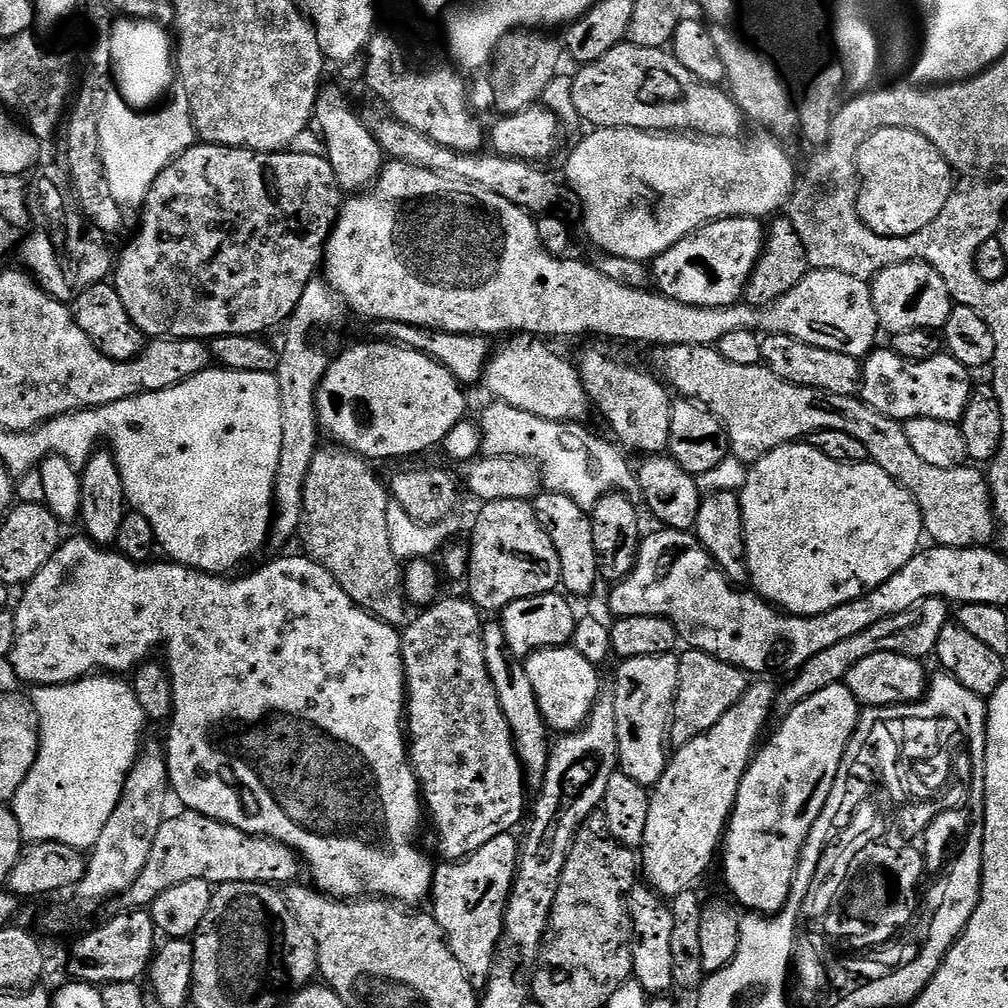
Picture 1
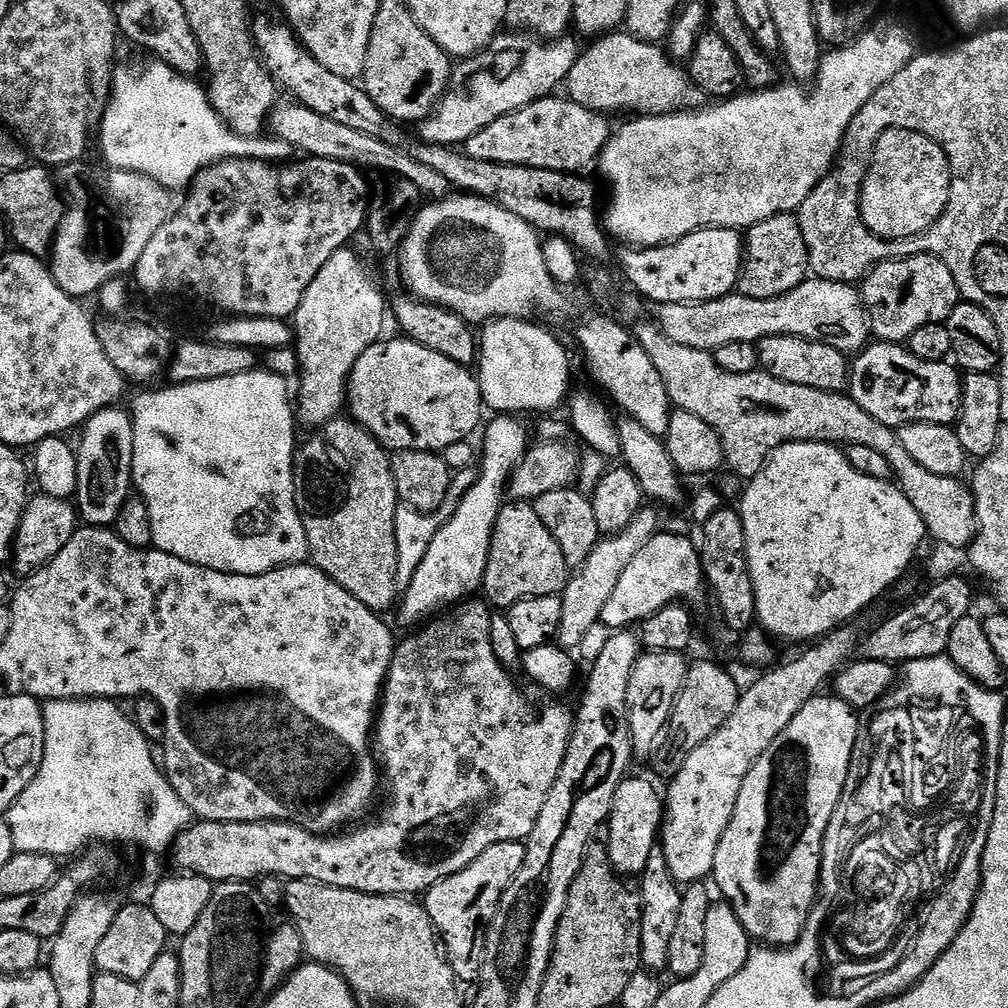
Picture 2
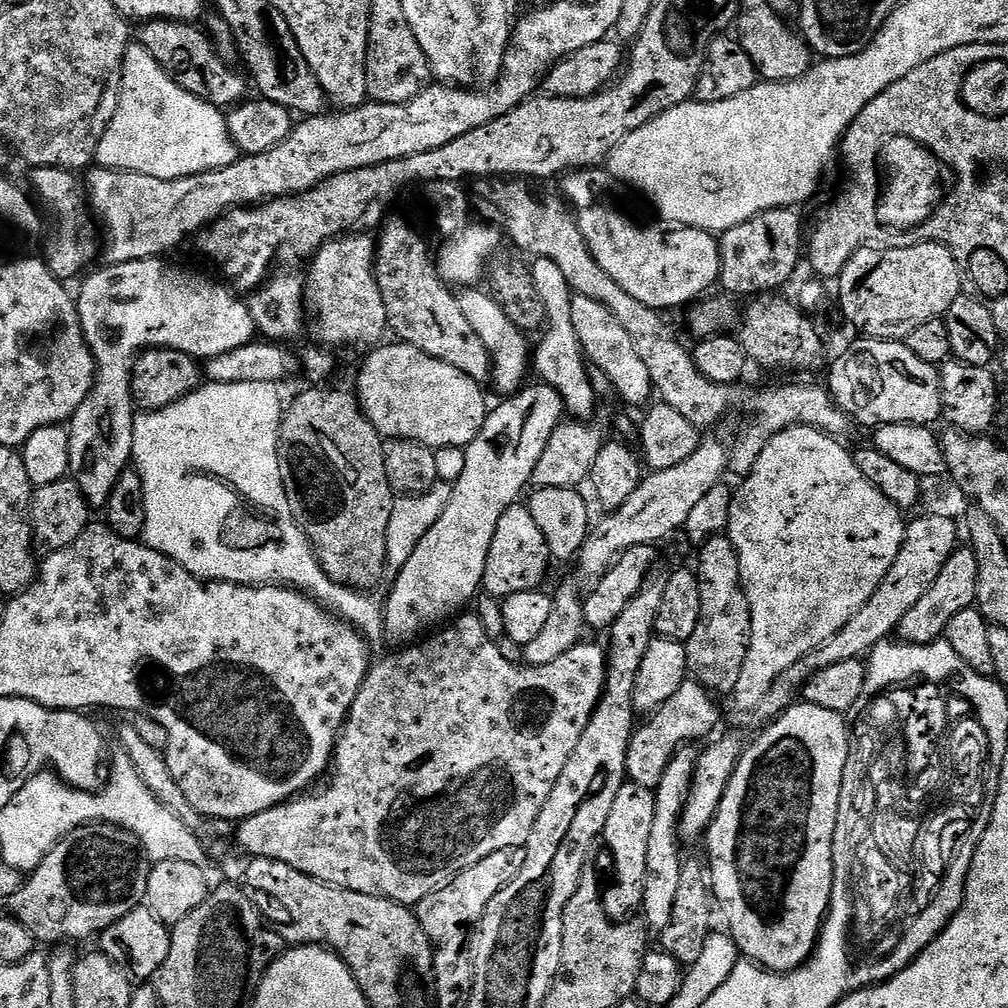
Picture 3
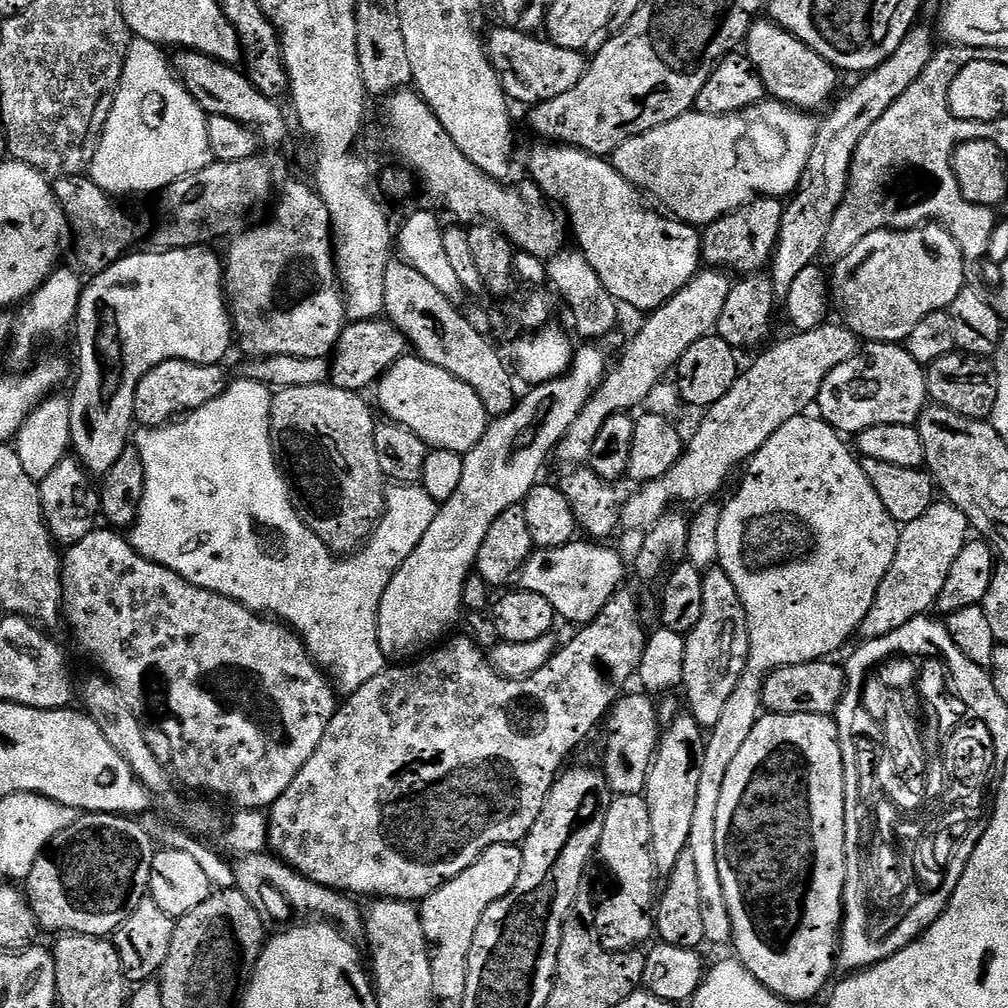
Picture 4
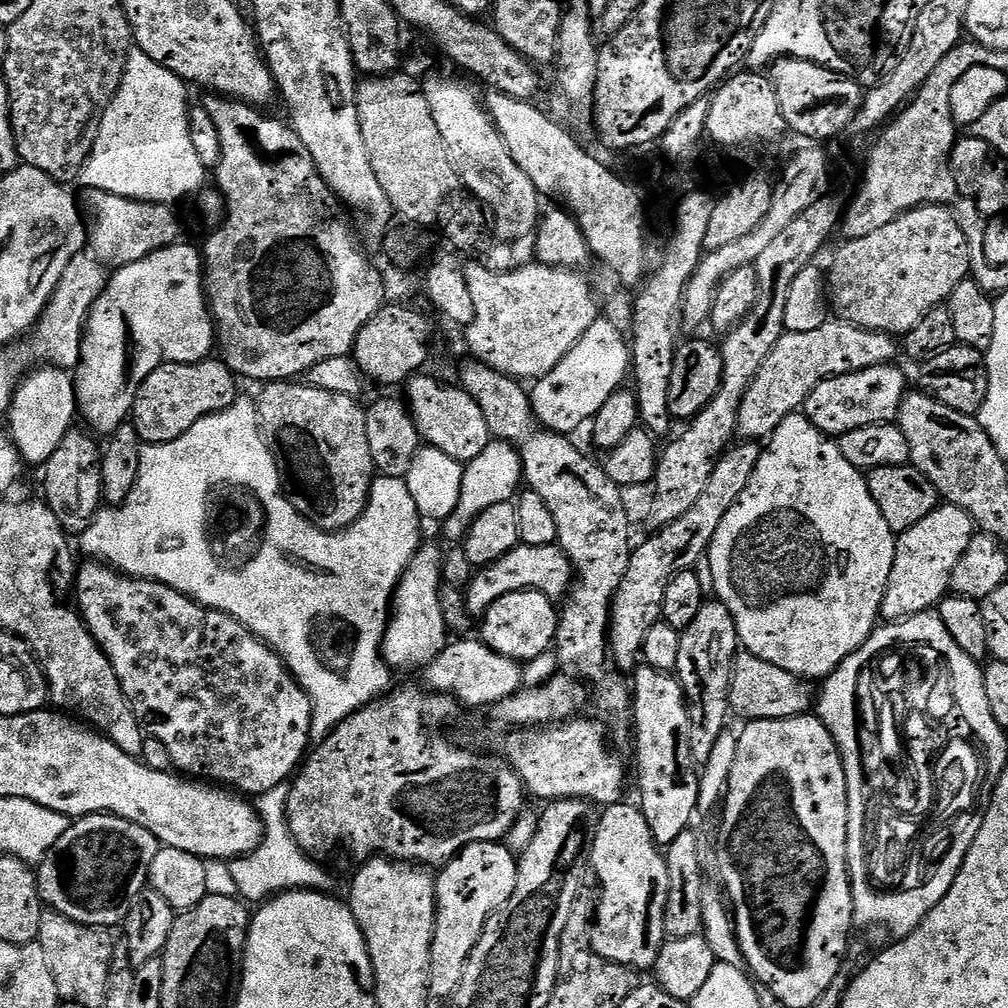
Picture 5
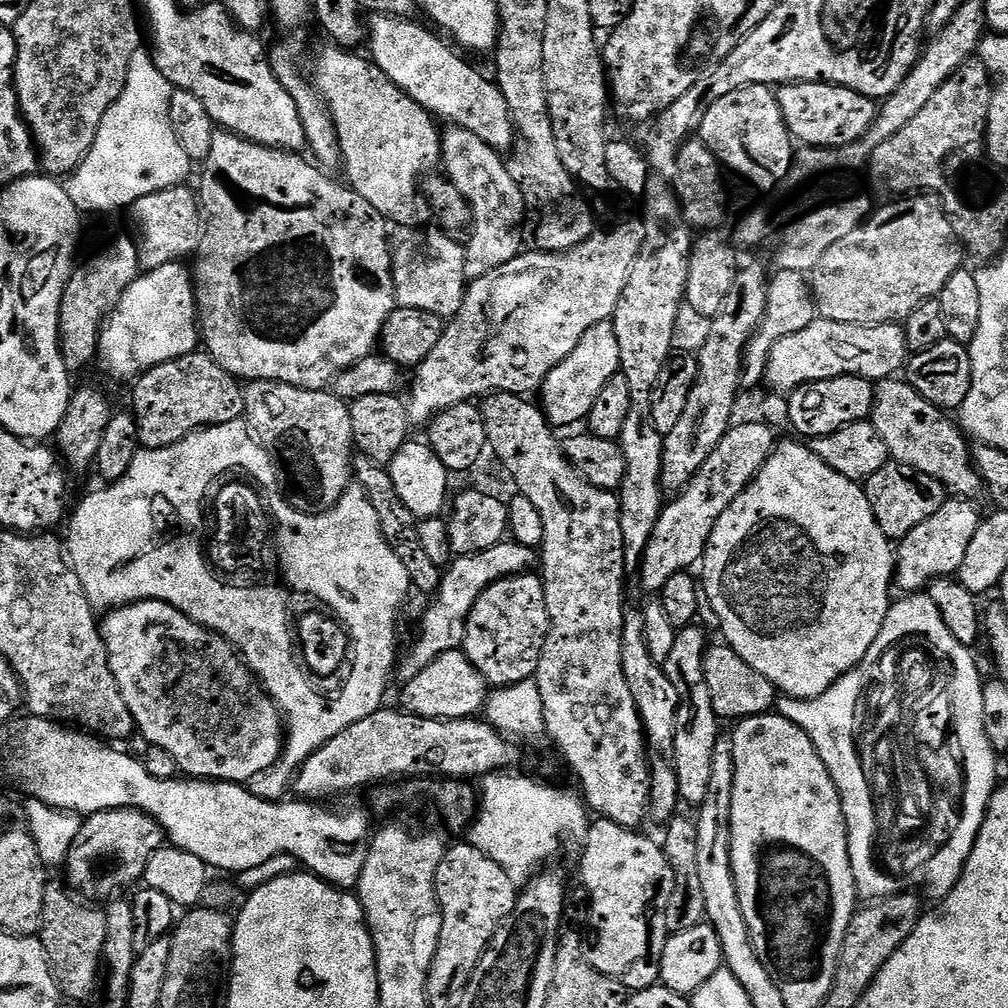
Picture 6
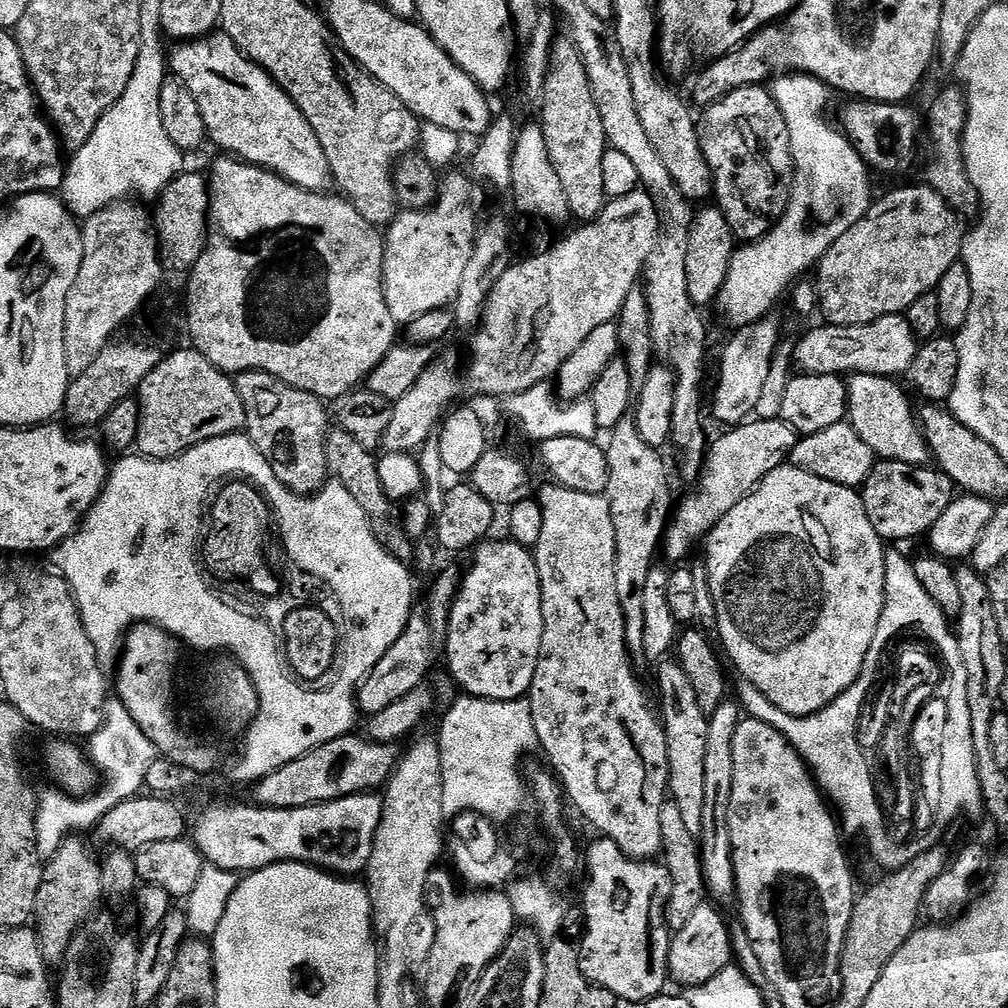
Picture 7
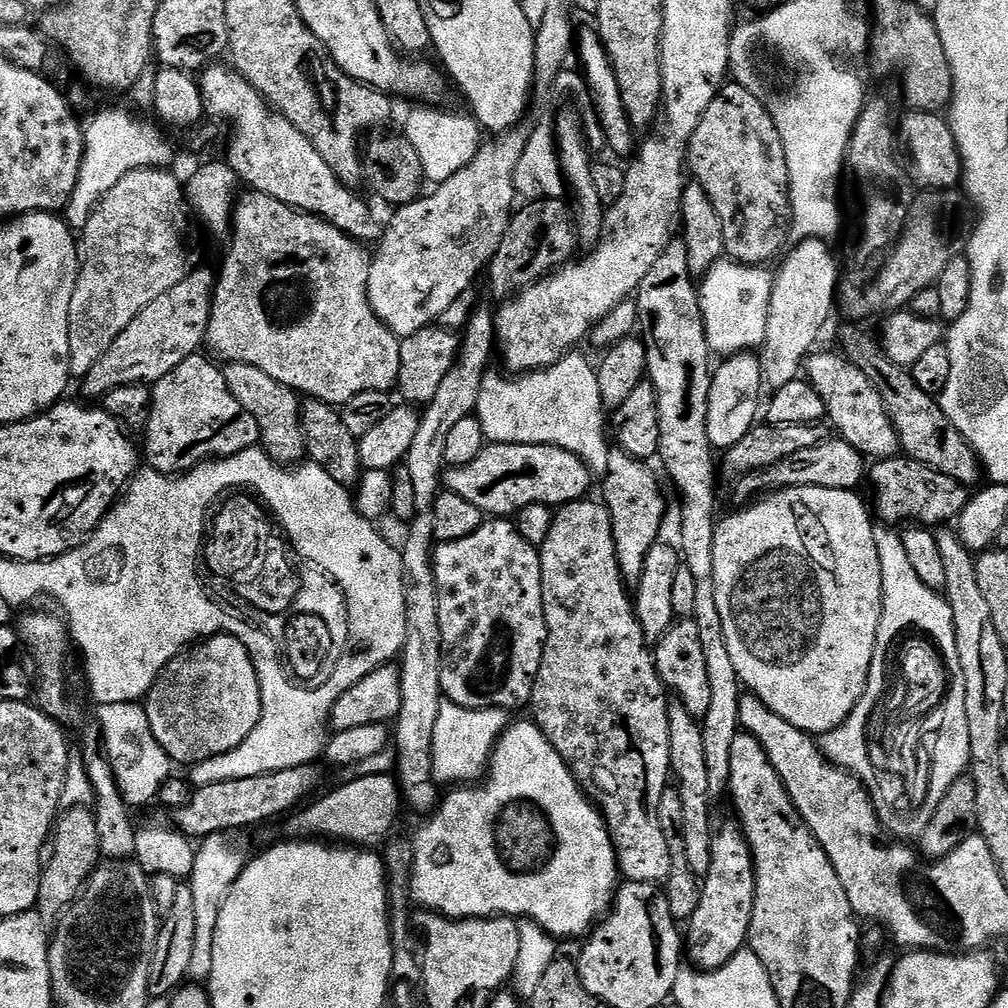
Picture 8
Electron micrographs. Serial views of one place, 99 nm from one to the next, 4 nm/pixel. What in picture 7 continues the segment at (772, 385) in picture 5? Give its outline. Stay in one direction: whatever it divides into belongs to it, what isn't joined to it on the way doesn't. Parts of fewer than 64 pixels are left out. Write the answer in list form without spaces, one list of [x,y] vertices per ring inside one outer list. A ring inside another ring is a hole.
[[[907,315],[887,316],[878,318],[873,324],[855,324],[849,328],[823,326],[808,332],[794,346],[794,364],[801,373],[809,376],[840,376],[847,374],[870,374],[871,376],[890,376],[900,378],[912,368],[912,363],[918,351],[918,341],[914,330],[910,330]]]

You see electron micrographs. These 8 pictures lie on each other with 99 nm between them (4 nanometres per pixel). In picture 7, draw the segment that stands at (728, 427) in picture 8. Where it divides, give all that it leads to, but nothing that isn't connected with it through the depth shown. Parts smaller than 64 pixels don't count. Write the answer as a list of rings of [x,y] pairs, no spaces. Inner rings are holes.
[[[772,318],[757,320],[754,324],[746,324],[735,329],[736,332],[728,340],[724,353],[720,356],[720,378],[716,382],[716,401],[711,401],[710,412],[724,423],[724,426],[743,424],[755,413],[758,406],[758,398],[765,386],[766,378],[769,377],[771,362],[774,360],[777,348],[782,343],[780,328],[772,321]]]

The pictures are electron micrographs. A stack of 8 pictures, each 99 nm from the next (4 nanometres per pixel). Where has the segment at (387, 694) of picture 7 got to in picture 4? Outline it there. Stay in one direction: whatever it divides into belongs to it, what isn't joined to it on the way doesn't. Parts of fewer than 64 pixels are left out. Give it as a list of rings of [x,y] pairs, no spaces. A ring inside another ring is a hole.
[[[577,538],[572,543],[563,544],[557,548],[536,548],[531,558],[520,567],[518,573],[519,591],[542,594],[542,598],[546,598],[546,602],[550,602],[550,606],[561,621],[569,620],[570,623],[576,624],[575,626],[592,624],[594,618],[598,618],[598,614],[602,614],[606,602],[610,602],[612,595],[619,592],[625,583],[623,558],[614,549],[603,548],[600,545],[603,543],[583,539]]]

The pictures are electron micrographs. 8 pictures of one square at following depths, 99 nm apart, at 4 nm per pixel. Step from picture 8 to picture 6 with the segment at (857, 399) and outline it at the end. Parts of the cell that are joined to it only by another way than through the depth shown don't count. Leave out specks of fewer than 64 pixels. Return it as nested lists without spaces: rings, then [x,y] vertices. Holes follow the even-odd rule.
[[[893,378],[882,380],[875,385],[876,400],[872,404],[870,423],[878,430],[879,437],[886,443],[889,457],[898,464],[910,466],[920,473],[929,474],[939,484],[943,485],[945,491],[959,499],[971,499],[976,497],[978,490],[981,491],[983,481],[971,458],[971,447],[961,427],[953,420],[948,420],[947,411],[935,408],[926,398],[918,394],[903,379]]]

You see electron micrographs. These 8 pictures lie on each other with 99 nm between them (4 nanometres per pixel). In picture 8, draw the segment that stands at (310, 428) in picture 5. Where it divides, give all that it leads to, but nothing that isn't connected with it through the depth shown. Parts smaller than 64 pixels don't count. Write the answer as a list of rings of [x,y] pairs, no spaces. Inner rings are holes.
[[[249,364],[223,365],[222,371],[226,378],[226,386],[230,386],[230,394],[242,402],[242,406],[258,422],[260,427],[260,444],[268,457],[277,464],[285,466],[295,465],[303,461],[306,456],[304,447],[304,431],[300,429],[301,397],[287,388],[282,382],[270,378],[270,374],[262,374],[258,366]]]

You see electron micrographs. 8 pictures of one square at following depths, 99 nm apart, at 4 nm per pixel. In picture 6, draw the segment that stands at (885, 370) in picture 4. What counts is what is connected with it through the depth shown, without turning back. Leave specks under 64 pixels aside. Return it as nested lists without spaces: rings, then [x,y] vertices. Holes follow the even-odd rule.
[[[839,376],[813,384],[803,384],[787,397],[789,416],[787,423],[800,438],[829,436],[842,430],[847,424],[867,421],[872,414],[872,404],[876,400],[873,381],[857,376]]]

